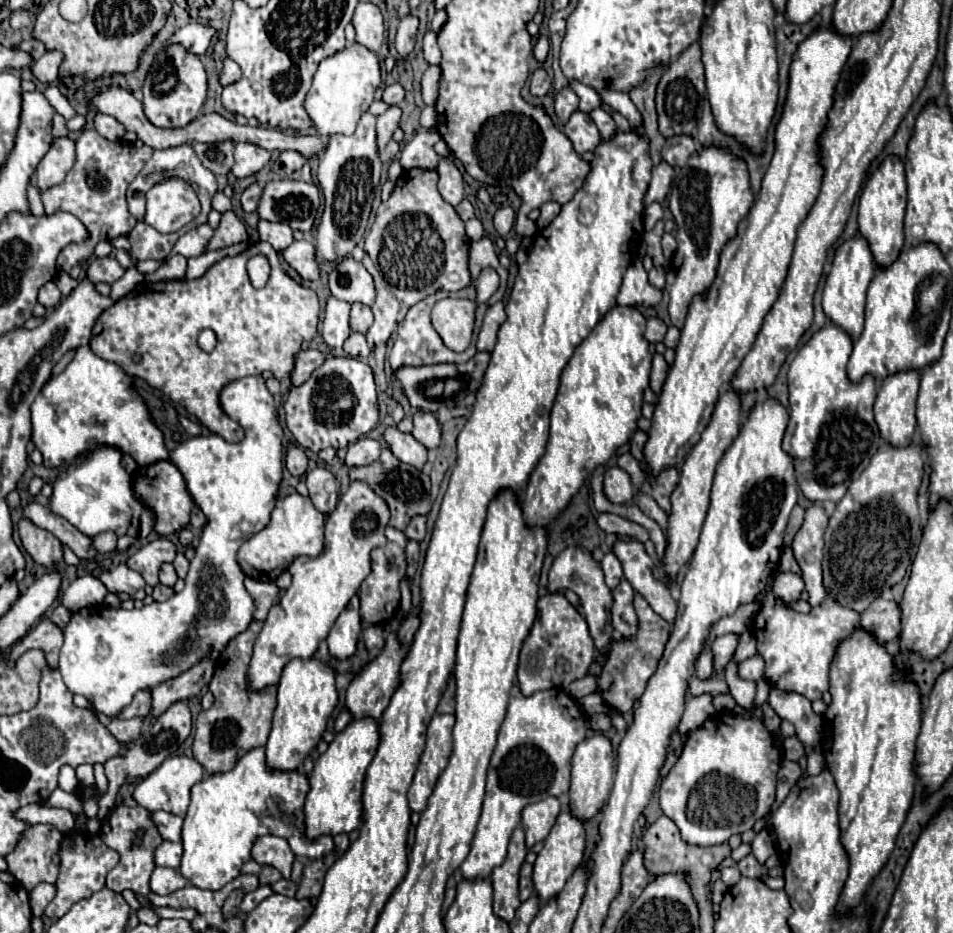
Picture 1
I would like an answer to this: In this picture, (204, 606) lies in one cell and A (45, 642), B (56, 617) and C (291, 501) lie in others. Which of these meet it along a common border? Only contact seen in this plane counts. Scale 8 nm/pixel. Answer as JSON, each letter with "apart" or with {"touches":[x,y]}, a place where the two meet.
{"A":{"touches":[60,648]},"B":{"touches":[68,620]},"C":{"touches":[250,536]}}

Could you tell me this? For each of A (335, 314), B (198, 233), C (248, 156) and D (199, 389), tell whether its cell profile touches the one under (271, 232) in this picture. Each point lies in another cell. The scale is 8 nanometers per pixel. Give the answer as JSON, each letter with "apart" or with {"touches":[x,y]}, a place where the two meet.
{"A":"apart","B":"apart","C":"apart","D":{"touches":[270,245]}}

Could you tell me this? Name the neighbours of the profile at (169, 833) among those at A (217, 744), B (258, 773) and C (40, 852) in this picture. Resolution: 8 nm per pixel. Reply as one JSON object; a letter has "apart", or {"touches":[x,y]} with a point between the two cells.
{"A":"apart","B":{"touches":[180,828]},"C":"apart"}

